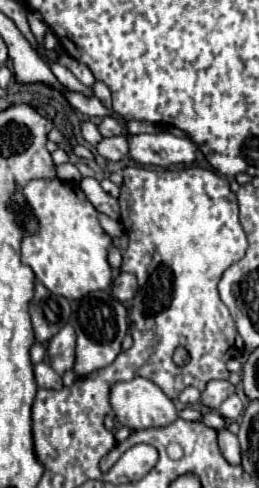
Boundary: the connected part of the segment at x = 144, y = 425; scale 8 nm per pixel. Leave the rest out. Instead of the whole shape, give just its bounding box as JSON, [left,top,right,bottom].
[110,377,178,431]

